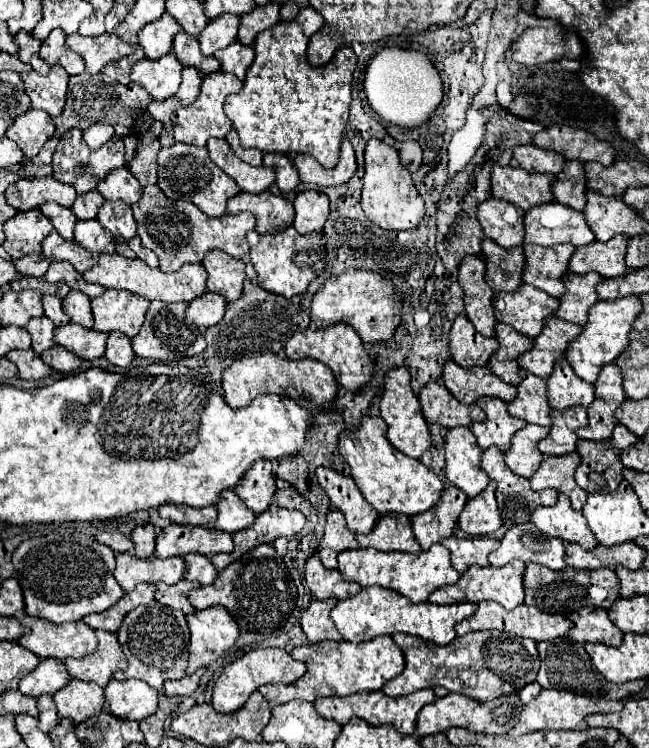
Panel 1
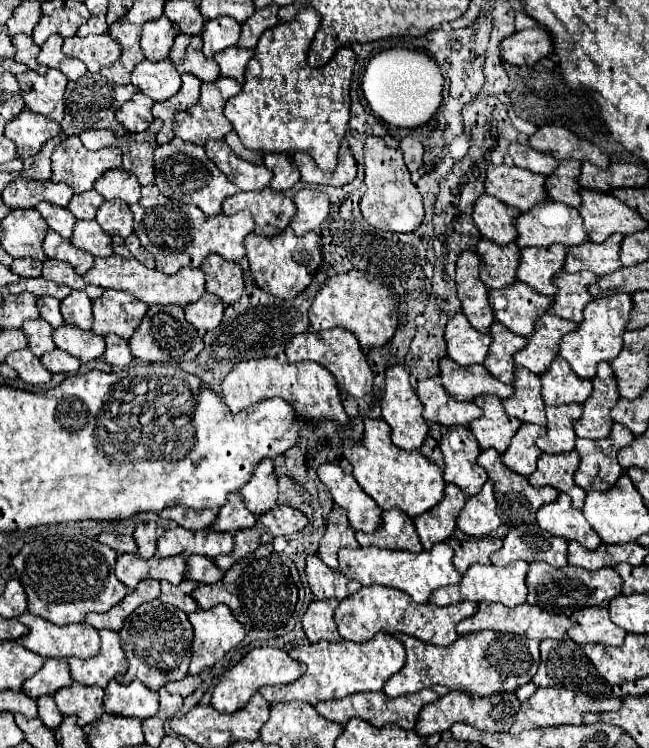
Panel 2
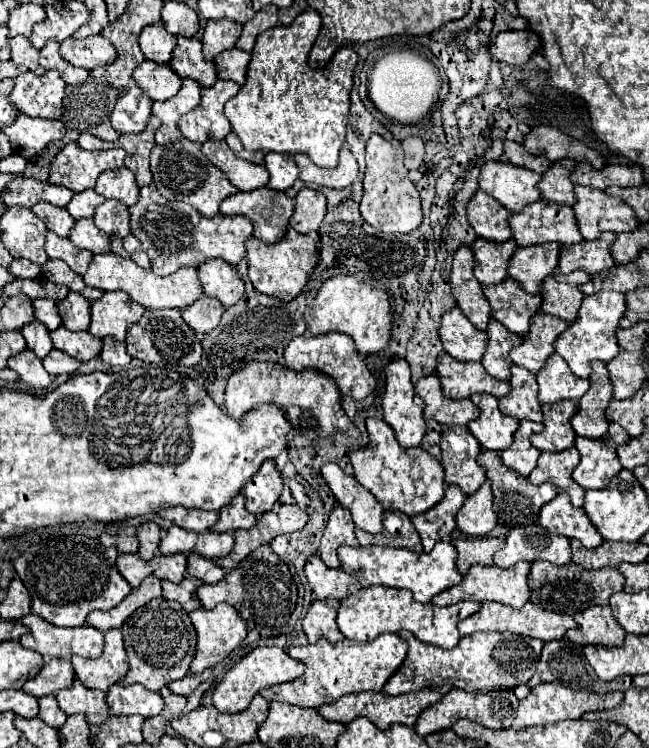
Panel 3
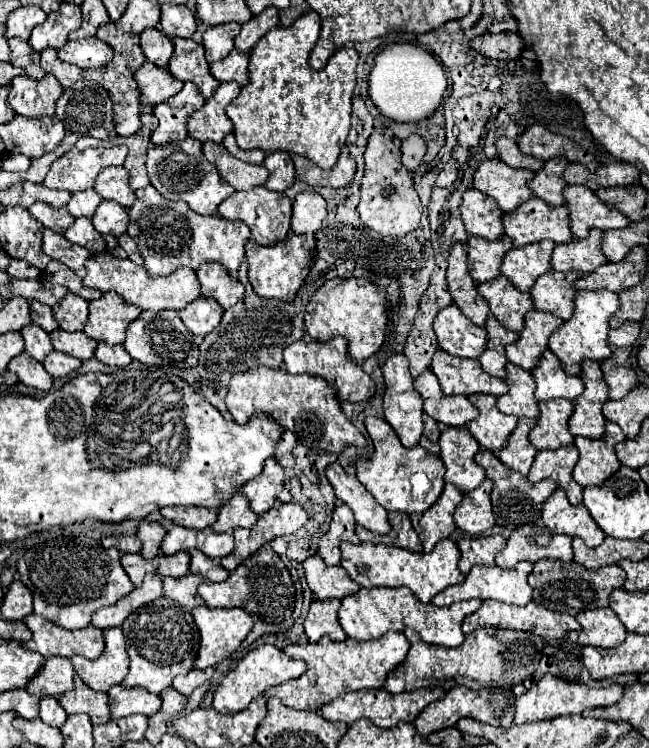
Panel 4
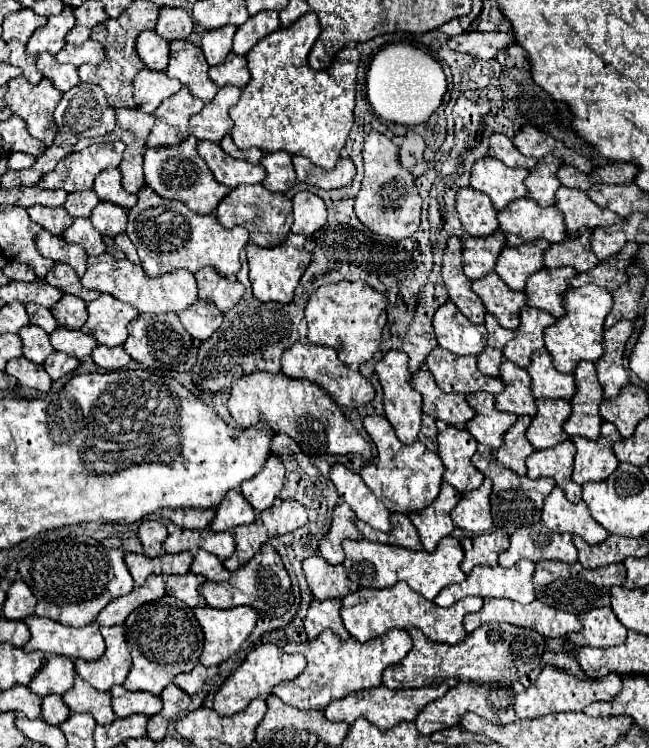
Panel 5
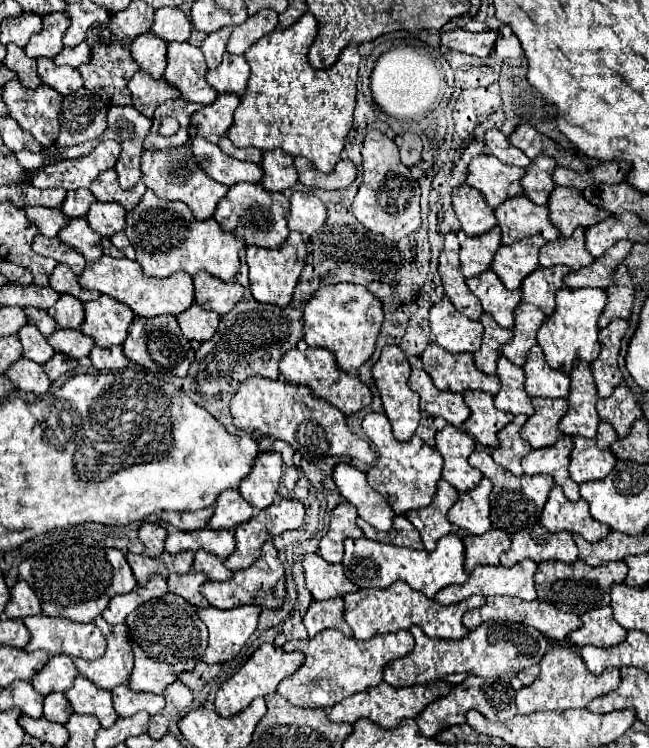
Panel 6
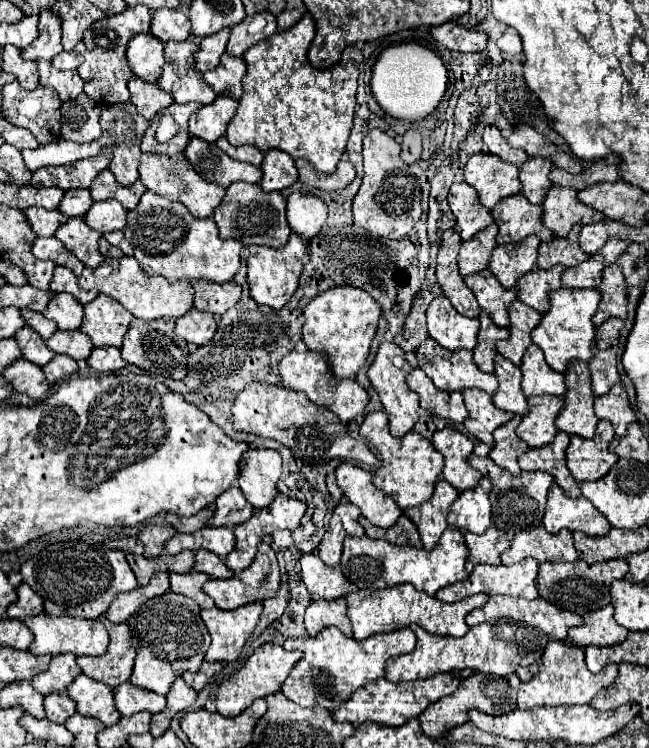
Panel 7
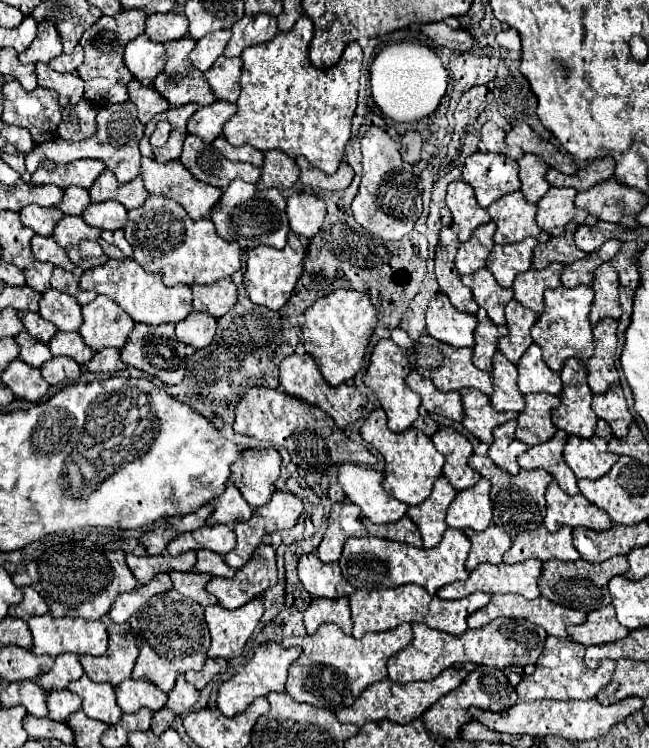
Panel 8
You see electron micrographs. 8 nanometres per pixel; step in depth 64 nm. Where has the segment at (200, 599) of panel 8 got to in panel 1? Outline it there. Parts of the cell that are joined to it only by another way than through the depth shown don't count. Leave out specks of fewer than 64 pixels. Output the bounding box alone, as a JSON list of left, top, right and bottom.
[156,584,194,614]

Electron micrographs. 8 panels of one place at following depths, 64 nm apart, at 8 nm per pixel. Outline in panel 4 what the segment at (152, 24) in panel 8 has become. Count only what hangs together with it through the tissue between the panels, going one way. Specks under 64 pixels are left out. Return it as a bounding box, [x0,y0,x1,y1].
[158,4,196,38]

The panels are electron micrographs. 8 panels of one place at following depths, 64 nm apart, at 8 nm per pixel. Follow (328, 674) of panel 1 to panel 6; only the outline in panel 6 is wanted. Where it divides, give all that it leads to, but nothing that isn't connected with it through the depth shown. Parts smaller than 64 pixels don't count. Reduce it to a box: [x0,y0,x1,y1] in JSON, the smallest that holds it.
[278,630,414,710]

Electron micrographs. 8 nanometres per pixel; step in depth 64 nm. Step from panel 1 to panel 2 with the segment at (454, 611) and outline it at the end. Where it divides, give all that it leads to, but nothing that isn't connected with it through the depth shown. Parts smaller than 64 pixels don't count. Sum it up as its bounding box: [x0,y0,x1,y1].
[334,586,478,646]

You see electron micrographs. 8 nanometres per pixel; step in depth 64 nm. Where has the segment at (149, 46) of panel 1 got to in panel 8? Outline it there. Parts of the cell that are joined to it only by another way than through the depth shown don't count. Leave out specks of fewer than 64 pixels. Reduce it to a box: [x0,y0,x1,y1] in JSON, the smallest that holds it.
[124,34,164,84]

